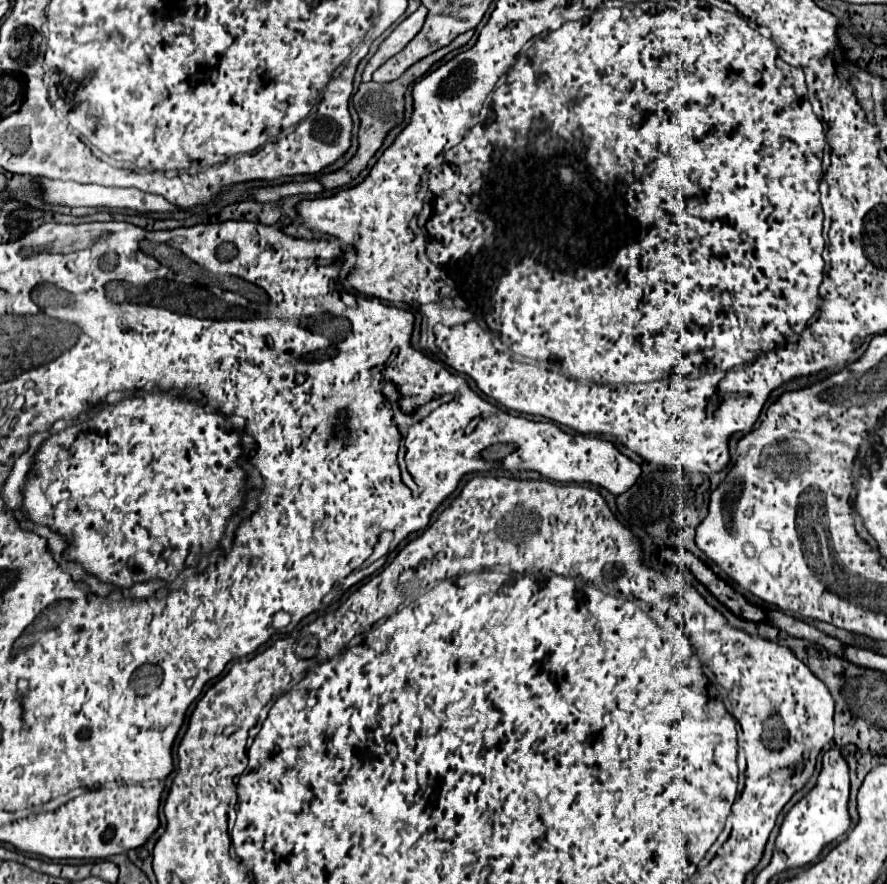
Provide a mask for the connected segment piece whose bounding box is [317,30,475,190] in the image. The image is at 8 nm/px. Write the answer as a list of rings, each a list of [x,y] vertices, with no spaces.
[[[469,30],[469,32],[461,34],[461,36],[457,36],[455,42],[451,42],[449,46],[445,46],[445,48],[441,48],[441,50],[437,50],[437,52],[433,52],[433,54],[429,54],[427,58],[419,60],[419,62],[413,64],[401,78],[397,78],[397,80],[393,80],[393,82],[387,82],[387,84],[377,84],[377,82],[367,82],[367,84],[365,84],[365,82],[363,82],[363,84],[359,86],[357,94],[353,96],[355,110],[357,110],[359,116],[361,116],[359,150],[357,150],[357,154],[353,156],[353,160],[351,160],[345,168],[341,168],[341,170],[337,170],[337,172],[333,172],[333,174],[323,174],[323,176],[319,176],[317,180],[319,180],[327,190],[341,188],[341,186],[349,184],[351,180],[355,180],[355,178],[367,168],[367,164],[369,164],[369,160],[375,156],[375,152],[381,148],[385,136],[387,136],[395,126],[399,126],[399,124],[403,122],[403,118],[405,118],[405,92],[407,92],[407,88],[409,88],[415,80],[419,80],[421,76],[425,76],[425,74],[431,70],[431,66],[433,66],[435,62],[439,62],[445,54],[449,54],[449,52],[453,52],[453,50],[465,46],[465,44],[471,40],[473,34],[475,34],[475,32]]]

